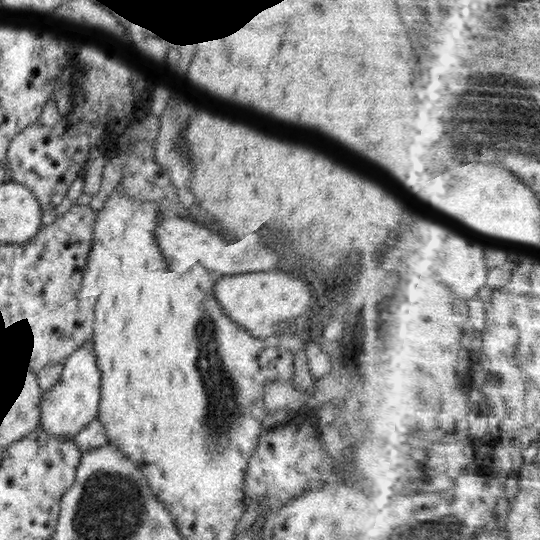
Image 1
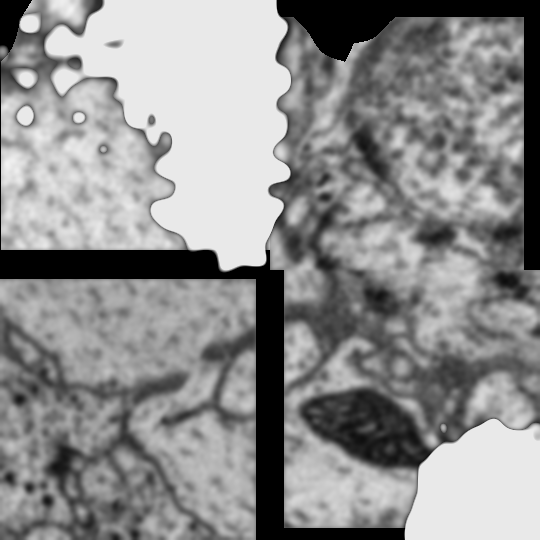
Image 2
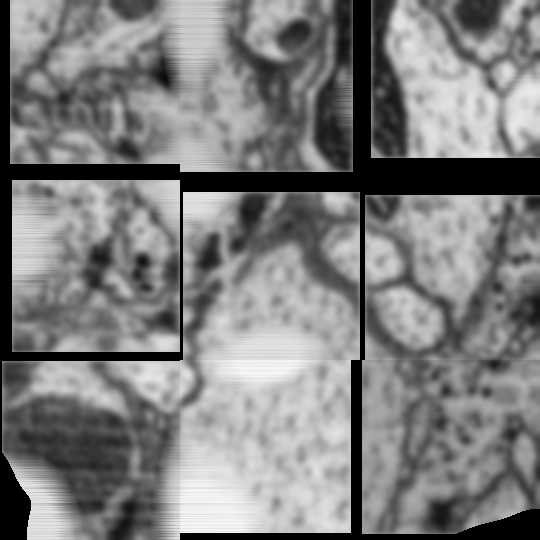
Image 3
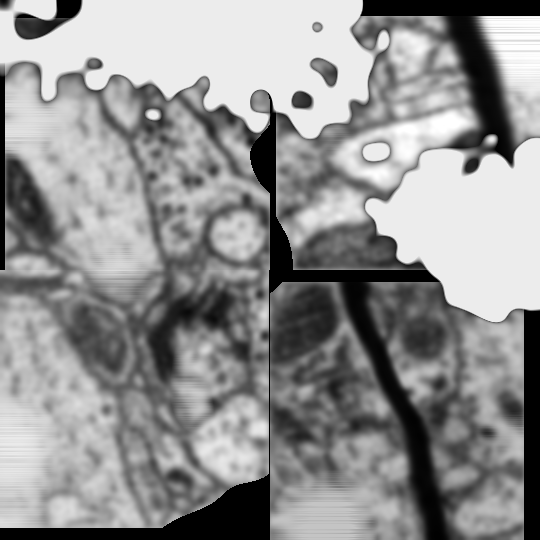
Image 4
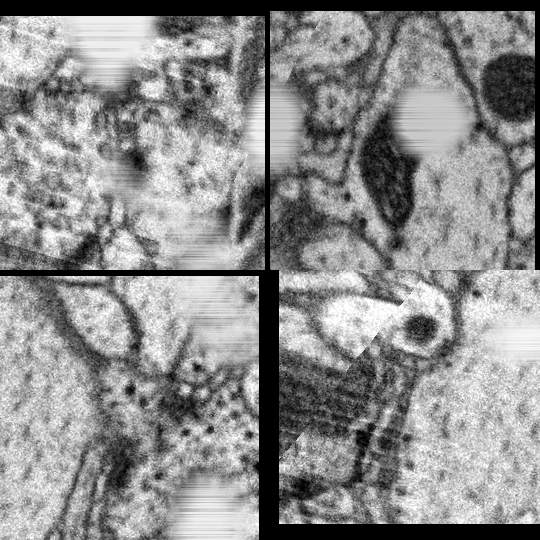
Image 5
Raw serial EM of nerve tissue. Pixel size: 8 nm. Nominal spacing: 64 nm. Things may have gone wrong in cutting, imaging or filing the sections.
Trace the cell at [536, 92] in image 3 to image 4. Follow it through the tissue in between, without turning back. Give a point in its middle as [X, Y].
[119, 82]

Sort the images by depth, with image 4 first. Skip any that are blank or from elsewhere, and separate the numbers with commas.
4, 1, 5, 2, 3

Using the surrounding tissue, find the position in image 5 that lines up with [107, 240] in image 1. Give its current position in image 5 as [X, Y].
[174, 346]

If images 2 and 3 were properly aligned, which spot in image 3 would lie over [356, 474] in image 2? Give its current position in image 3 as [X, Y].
[417, 98]

